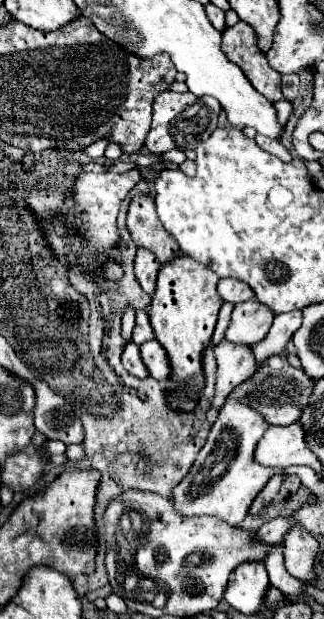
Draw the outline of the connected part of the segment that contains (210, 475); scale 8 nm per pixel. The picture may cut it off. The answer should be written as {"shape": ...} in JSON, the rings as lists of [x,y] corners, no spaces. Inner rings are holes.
{"shape":[[[227,399],[225,405],[219,409],[219,417],[211,427],[207,443],[199,451],[189,473],[173,489],[175,511],[183,513],[183,517],[213,515],[221,521],[227,521],[229,525],[239,525],[269,477],[275,473],[283,473],[283,469],[261,467],[253,461],[255,445],[263,437],[267,427],[269,425],[263,417],[259,417],[257,411],[241,401]]]}

